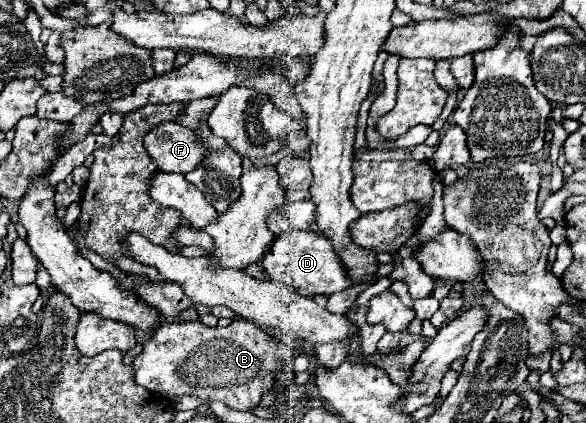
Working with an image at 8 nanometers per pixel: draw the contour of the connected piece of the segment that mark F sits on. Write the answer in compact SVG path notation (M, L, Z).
M160 123L146 139L144 147L164 173L190 173L210 153L200 135L180 123Z

